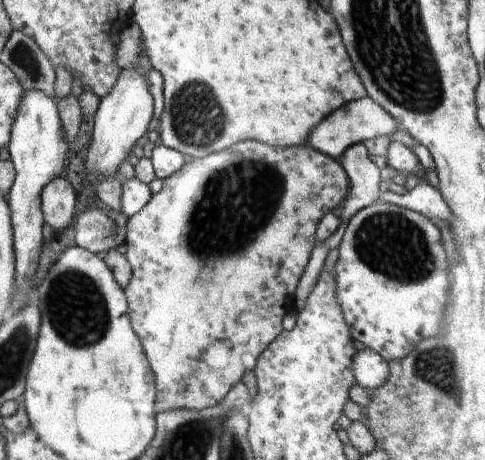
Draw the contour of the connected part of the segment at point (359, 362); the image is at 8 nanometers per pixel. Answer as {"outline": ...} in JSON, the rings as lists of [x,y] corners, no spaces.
{"outline":[[[369,348],[361,349],[353,357],[353,373],[357,384],[364,389],[379,389],[389,379],[389,365],[379,353]]]}

